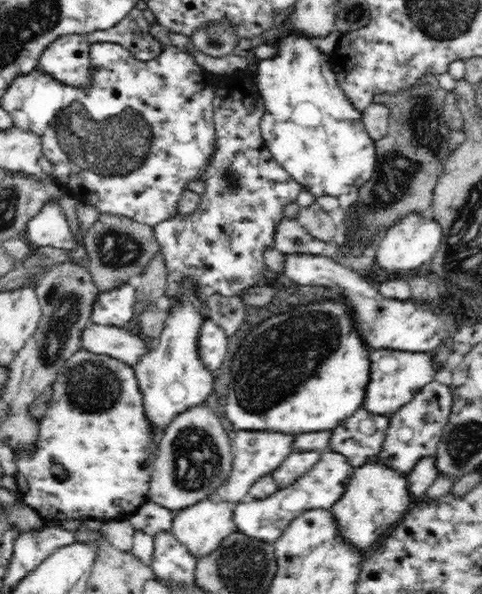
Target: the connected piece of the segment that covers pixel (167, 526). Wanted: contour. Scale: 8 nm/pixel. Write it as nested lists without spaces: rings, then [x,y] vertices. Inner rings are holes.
[[[149,499],[126,519],[134,526],[135,531],[143,531],[151,537],[156,537],[162,533],[170,533],[176,514],[177,511],[162,507]]]

